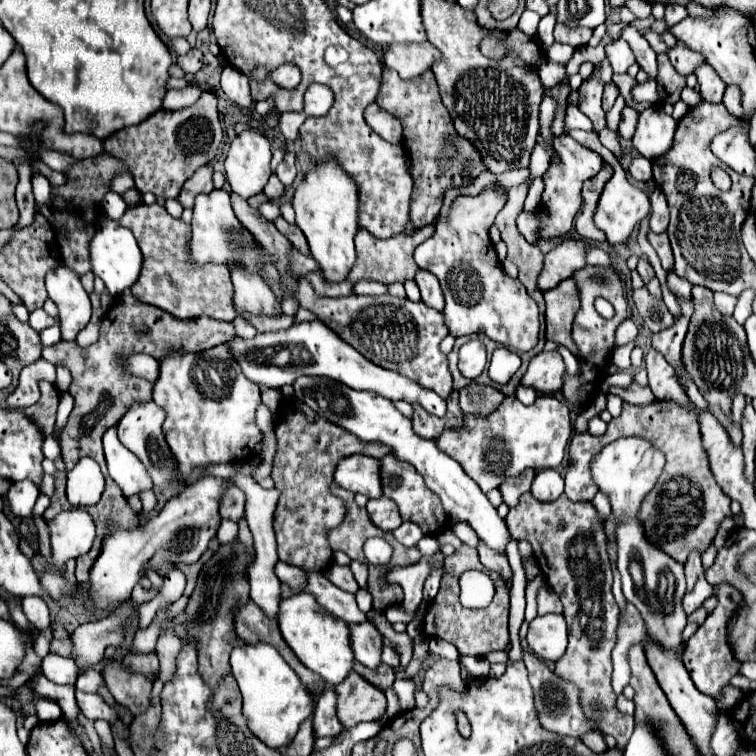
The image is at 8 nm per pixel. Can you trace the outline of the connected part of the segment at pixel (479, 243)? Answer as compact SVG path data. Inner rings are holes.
M494 186L478 196L456 198L452 212L438 218L434 236L416 248L414 260L422 270L430 270L440 280L446 298L442 314L452 336L486 334L514 352L526 352L538 342L538 306L526 294L520 280L504 272L488 236L488 228L506 202L506 192L500 194L498 188Z

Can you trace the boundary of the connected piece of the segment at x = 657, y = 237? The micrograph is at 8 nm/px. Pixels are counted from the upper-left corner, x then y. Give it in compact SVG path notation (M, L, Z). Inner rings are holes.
M652 230L648 232L648 242L654 246L660 262L662 262L662 268L664 270L672 270L672 264L674 264L674 258L672 258L672 250L670 250L670 242L668 242L668 234L662 232L662 234L654 234Z

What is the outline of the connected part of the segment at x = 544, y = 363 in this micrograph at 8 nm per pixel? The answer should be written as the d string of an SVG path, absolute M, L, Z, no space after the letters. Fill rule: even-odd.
M540 352L530 360L530 366L520 384L534 388L538 394L554 394L562 388L564 372L566 366L558 352Z

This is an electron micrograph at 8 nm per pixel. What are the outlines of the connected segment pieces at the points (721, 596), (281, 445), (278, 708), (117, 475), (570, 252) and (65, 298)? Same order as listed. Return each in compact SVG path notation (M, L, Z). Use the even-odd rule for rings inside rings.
M720 584L716 586L716 598L718 604L716 608L708 614L708 618L704 620L704 624L696 630L696 634L684 644L684 652L682 652L682 662L686 666L686 670L690 672L692 682L696 684L696 688L702 694L720 698L722 688L730 682L730 678L734 674L738 674L740 662L734 658L730 646L728 646L728 638L726 638L726 624L730 620L730 616L740 608L742 604L742 594L730 586L730 584Z
M284 400L282 418L276 422L276 454L272 464L272 480L280 492L278 510L274 514L280 560L304 570L324 570L332 558L326 534L344 520L342 500L330 494L336 464L352 454L382 458L388 452L390 448L378 442L362 442L320 414L308 420L298 404Z
M240 642L230 654L230 666L244 698L244 714L250 720L250 730L270 748L288 746L300 724L312 714L316 706L316 698L310 694L308 686L296 676L296 672L292 672L278 650L264 642Z
M116 427L106 430L104 434L104 454L108 462L108 474L120 486L124 496L153 488L152 480L150 476L146 476L142 462L136 460L136 456L118 440Z
M568 238L562 244L554 246L546 256L544 256L544 268L540 272L538 288L540 290L550 290L558 282L566 280L572 276L574 270L580 270L586 266L586 244L584 240L574 240Z
M60 260L58 268L46 274L46 290L58 306L62 340L74 342L76 334L88 324L92 312L90 298L80 284L80 276Z

